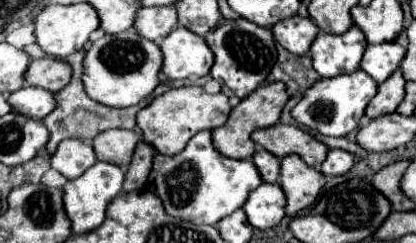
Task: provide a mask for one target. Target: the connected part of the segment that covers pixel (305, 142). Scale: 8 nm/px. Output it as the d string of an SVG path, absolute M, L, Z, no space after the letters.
M280 123L272 125L272 127L266 127L266 129L254 131L252 141L256 145L260 145L262 149L266 149L268 153L276 155L278 159L288 155L284 151L292 151L292 153L300 155L302 161L308 167L320 167L320 163L324 161L324 155L328 151L326 145L316 141L306 131L302 131L302 129L294 127L294 125L280 125Z

